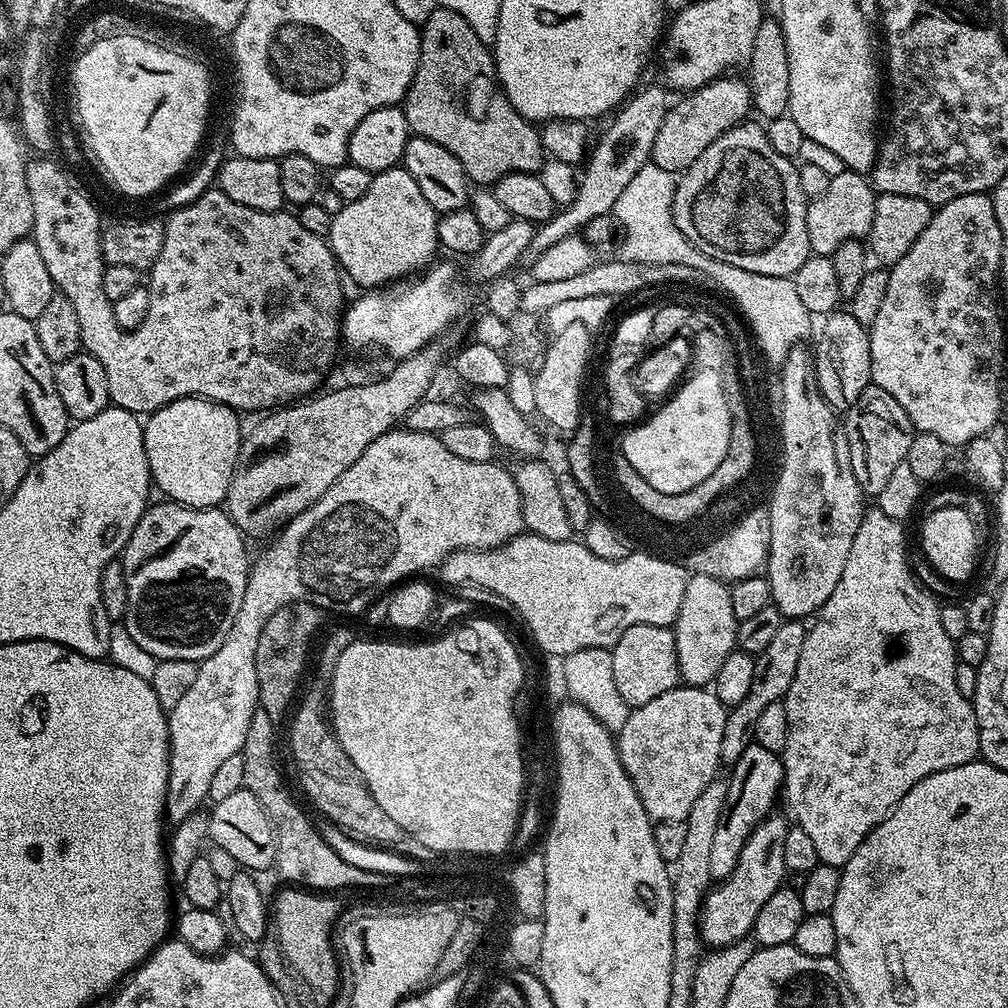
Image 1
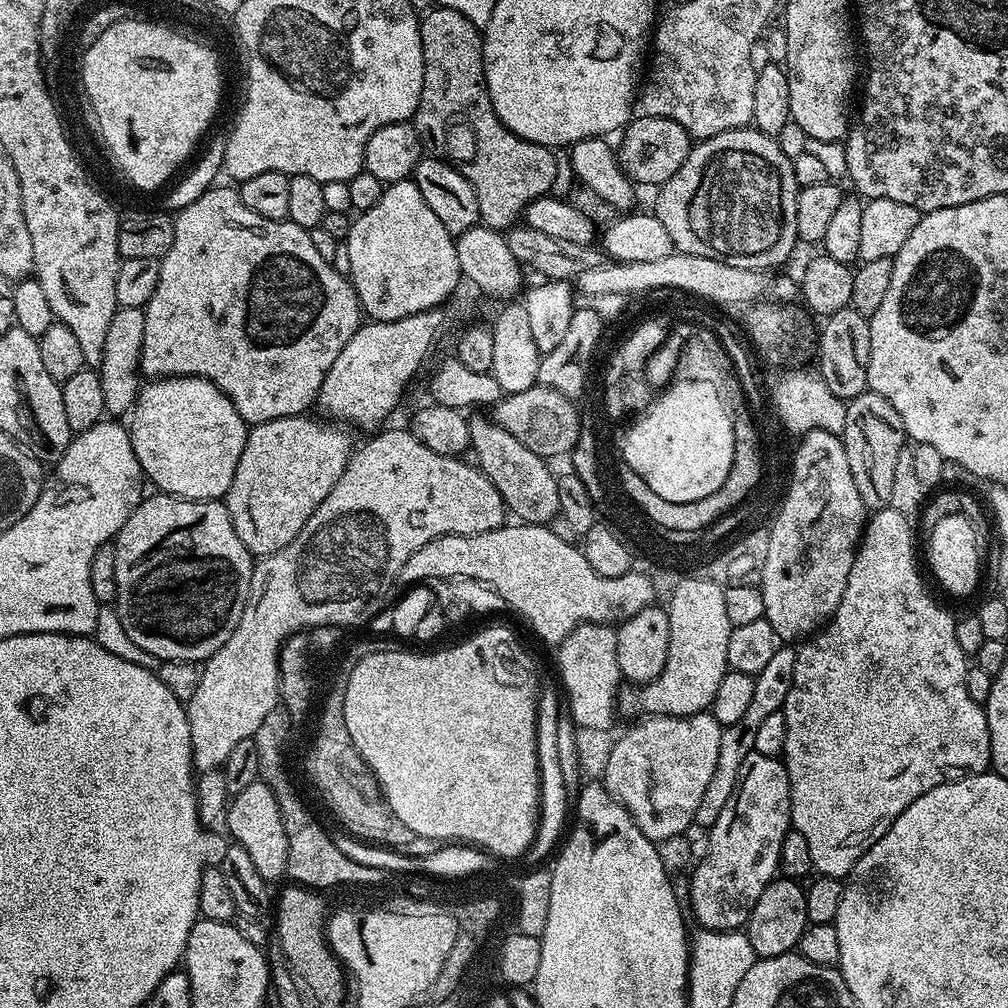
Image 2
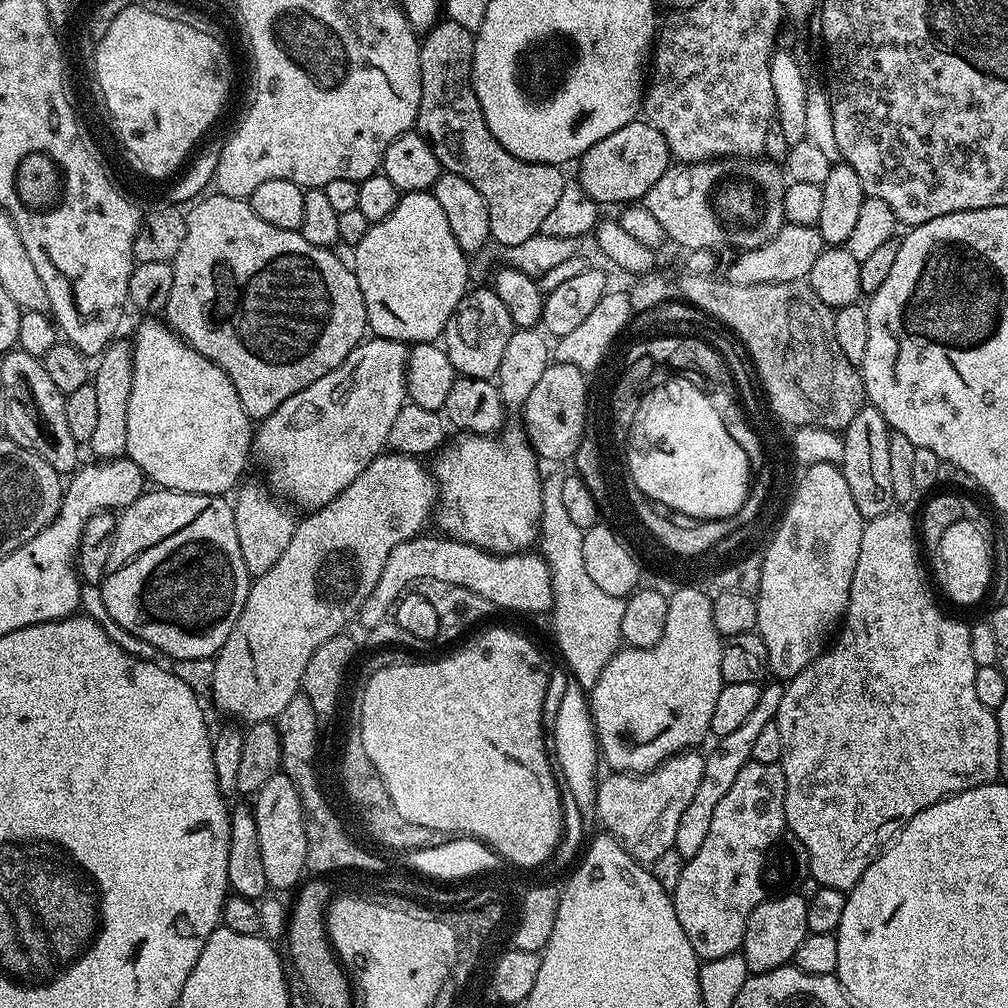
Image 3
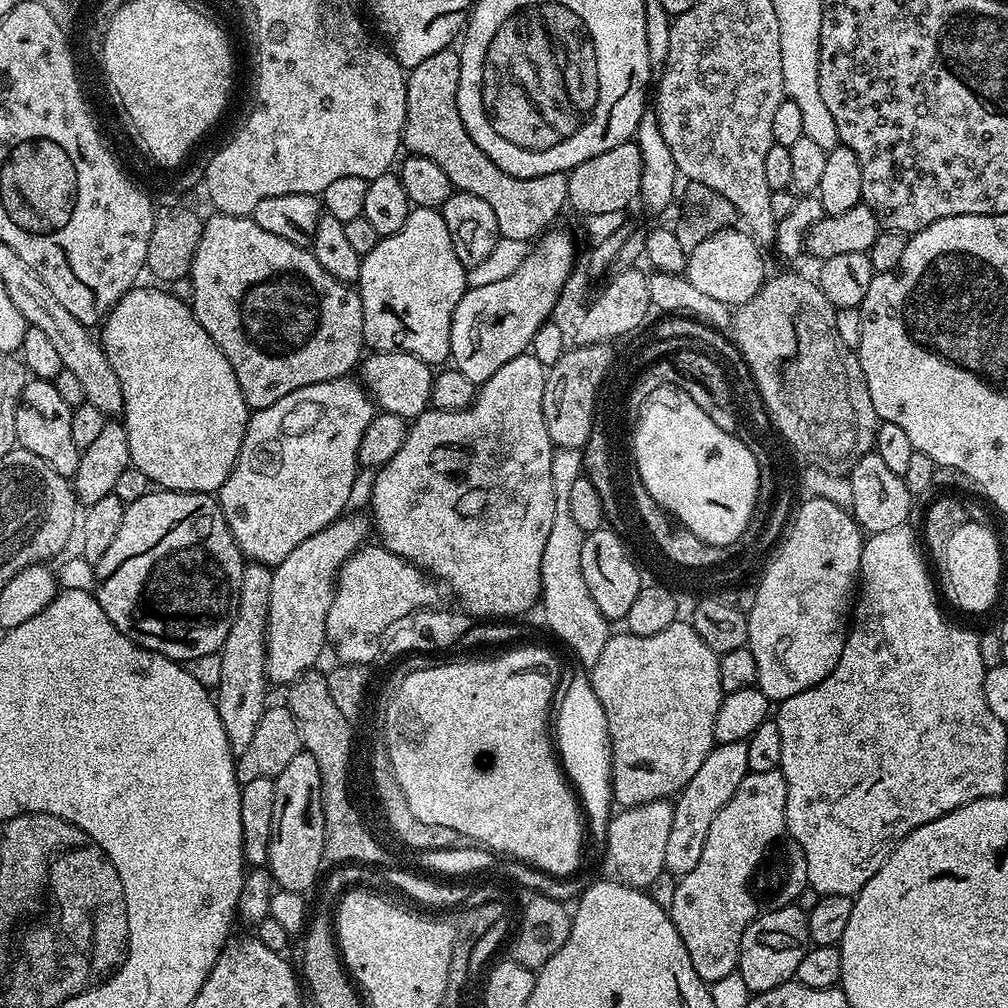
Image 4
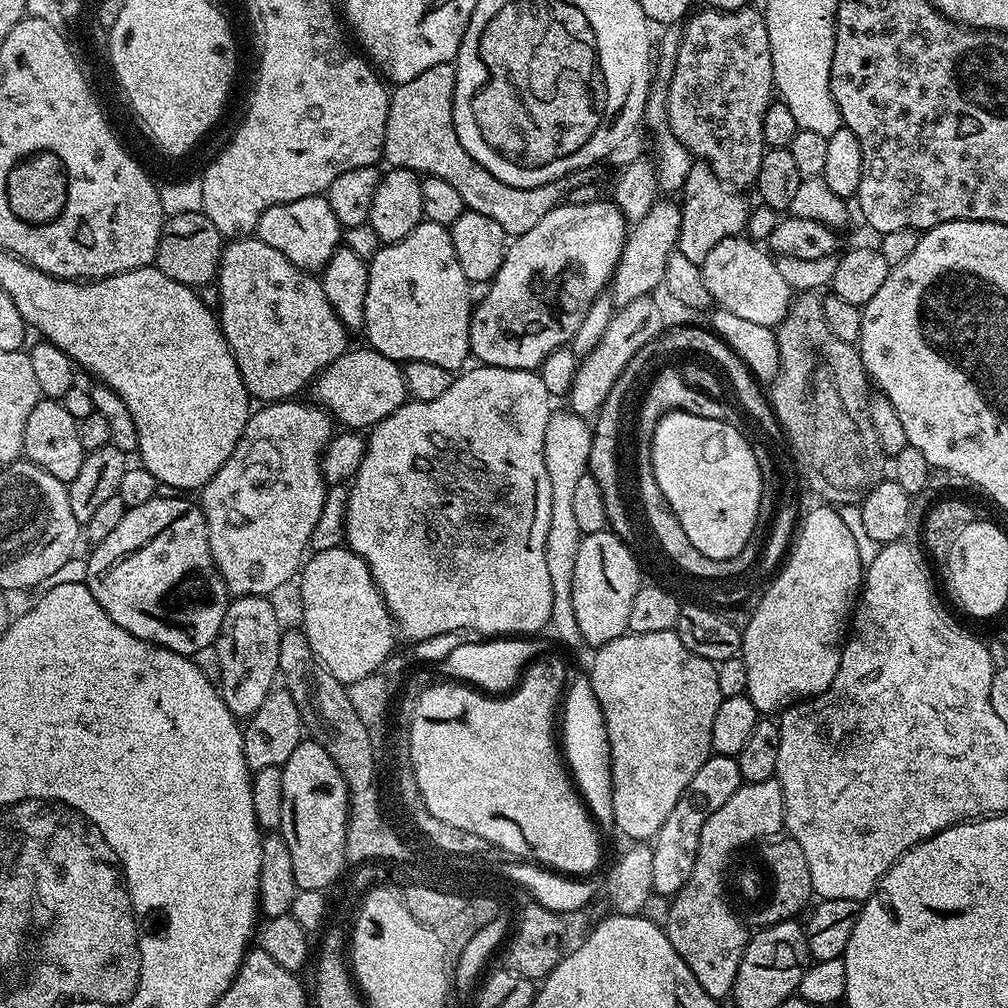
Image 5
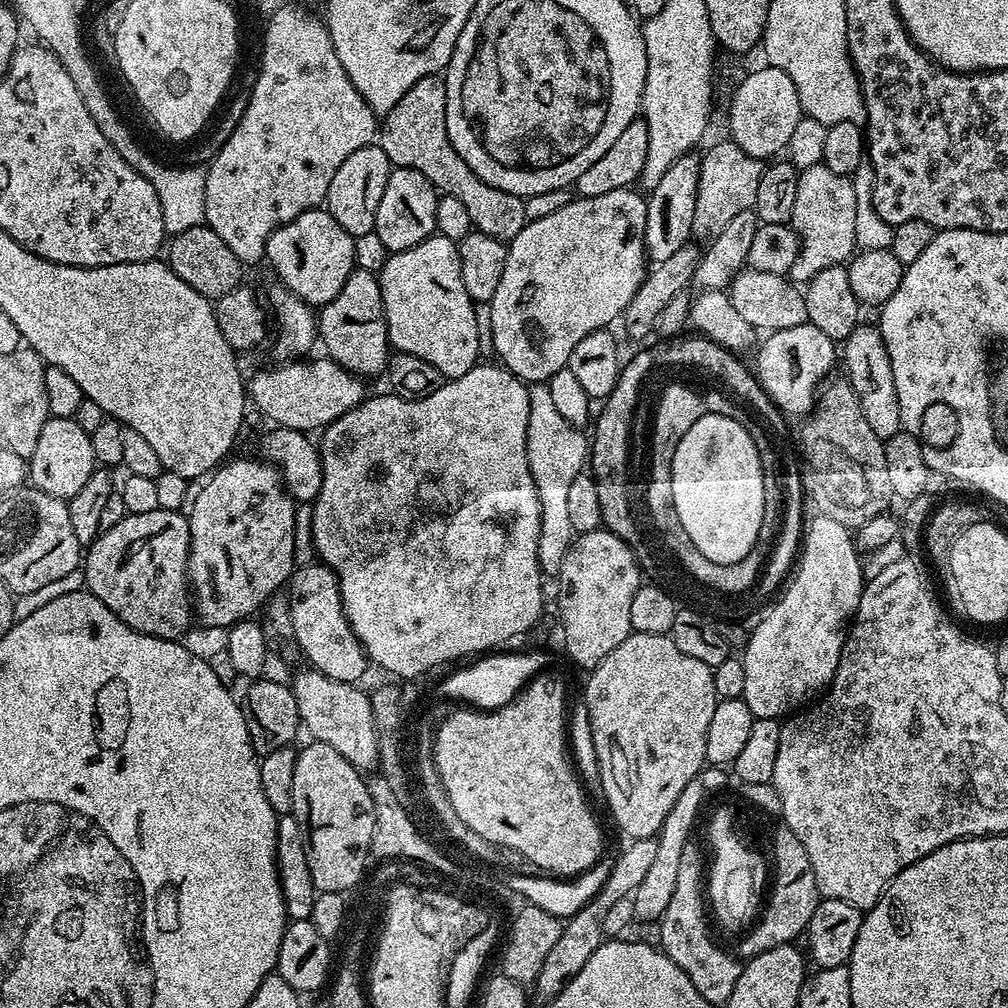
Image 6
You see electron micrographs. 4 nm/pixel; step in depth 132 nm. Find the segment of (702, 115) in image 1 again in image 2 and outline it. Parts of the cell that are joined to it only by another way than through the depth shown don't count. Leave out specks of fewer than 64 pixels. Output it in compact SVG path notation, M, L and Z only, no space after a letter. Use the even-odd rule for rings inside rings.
M643 114L637 115L623 129L620 138L620 148L618 144L620 169L637 186L643 186L643 184L659 186L670 178L674 178L674 174L678 174L678 166L682 166L682 162L686 162L688 151L692 149L694 143L688 131L682 126L678 126L678 122L674 122L670 118Z

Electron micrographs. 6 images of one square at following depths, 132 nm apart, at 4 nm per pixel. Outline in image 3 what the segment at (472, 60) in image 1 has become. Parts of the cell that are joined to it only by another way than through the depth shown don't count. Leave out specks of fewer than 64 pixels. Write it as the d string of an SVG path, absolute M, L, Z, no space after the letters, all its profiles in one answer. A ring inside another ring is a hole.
M444 18L423 33L420 40L422 102L415 131L426 138L443 171L466 178L466 182L482 194L490 214L490 237L497 240L500 248L509 248L518 246L518 242L526 242L526 238L541 235L542 222L562 195L565 169L555 164L514 158L514 154L490 134L472 89L473 58L473 29Z

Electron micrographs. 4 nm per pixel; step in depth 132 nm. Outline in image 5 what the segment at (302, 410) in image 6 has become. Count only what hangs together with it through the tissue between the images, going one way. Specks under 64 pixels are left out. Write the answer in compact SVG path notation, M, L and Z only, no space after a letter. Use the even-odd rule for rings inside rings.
M353 347L351 350L343 352L334 362L330 362L330 366L326 366L320 371L310 388L310 392L316 395L313 396L315 403L329 413L337 425L344 424L340 426L348 430L371 429L373 424L394 414L394 410L398 410L409 399L403 367L397 361L383 356L381 352L376 352L372 347L363 347Z

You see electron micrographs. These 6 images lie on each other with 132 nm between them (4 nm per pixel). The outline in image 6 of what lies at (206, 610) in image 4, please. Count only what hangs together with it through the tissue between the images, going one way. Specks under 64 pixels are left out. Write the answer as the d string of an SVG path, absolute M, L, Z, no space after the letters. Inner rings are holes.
M161 506L150 510L150 514L134 512L125 514L118 526L101 532L87 545L82 556L84 582L87 591L98 597L103 604L126 626L158 638L175 640L194 624L194 604L190 599L188 582L188 551L190 550L190 526L188 517L182 511Z

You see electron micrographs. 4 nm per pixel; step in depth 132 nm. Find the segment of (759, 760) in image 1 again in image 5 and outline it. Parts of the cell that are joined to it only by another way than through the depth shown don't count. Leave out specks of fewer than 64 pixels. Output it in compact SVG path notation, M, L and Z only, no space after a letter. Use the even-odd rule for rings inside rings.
M773 778L766 782L754 782L748 791L752 792L752 796L747 791L735 792L726 802L726 806L718 806L718 810L714 810L714 814L706 818L706 826L702 826L702 834L698 838L698 854L694 858L694 870L686 886L682 886L682 890L671 897L670 918L666 925L670 946L678 950L678 958L682 958L686 966L690 966L690 974L698 978L698 986L702 986L702 990L706 990L710 998L719 1001L731 997L738 966L742 962L744 947L750 939L749 929L744 929L743 922L732 913L732 908L728 905L727 898L724 897L724 871L728 868L728 859L739 848L746 847L755 836L772 838L779 833L776 831L784 828L784 795L780 789L779 780Z

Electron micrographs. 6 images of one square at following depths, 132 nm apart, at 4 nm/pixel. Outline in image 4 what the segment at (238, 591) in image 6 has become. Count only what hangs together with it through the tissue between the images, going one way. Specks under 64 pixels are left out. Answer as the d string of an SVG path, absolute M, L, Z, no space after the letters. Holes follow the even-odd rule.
M346 375L339 376L332 382L318 382L314 386L302 386L298 390L294 390L294 394L286 394L286 398L278 398L278 402L265 408L257 408L249 415L236 465L232 467L232 472L226 478L226 482L218 490L220 509L230 526L230 534L236 545L240 547L240 553L249 561L269 566L278 565L282 562L282 558L286 558L286 554L291 554L301 542L306 542L306 538L310 538L310 534L318 534L318 530L322 530L328 524L333 524L335 520L339 520L341 516L345 515L350 498L350 486L354 486L354 478L360 463L358 458L360 443L374 415L374 401L369 396L368 389L359 379L352 379L351 375Z

